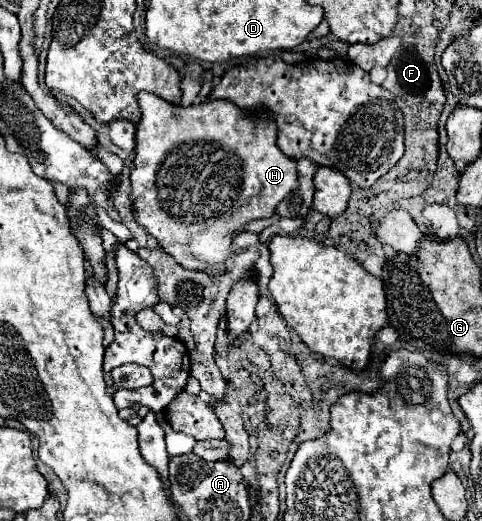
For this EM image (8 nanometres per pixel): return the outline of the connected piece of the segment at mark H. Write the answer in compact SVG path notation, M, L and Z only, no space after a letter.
M137 93L141 121L137 123L137 147L131 167L133 217L143 225L179 265L193 271L219 273L231 255L231 239L251 219L265 219L297 187L295 161L277 147L277 129L265 113L247 113L231 101L213 99L199 105L171 105L161 97Z

